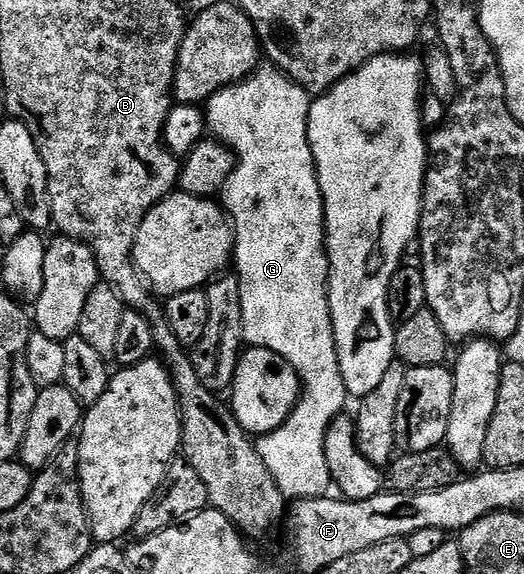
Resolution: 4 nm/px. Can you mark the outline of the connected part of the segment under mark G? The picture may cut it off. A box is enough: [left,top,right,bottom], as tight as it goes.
[206,63,345,501]

